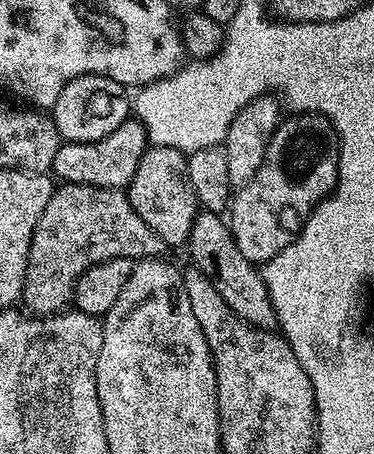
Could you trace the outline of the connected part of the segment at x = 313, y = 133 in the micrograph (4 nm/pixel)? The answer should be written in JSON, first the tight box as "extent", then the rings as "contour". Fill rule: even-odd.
{"extent":[228,113,338,265],"contour":[[[294,113],[289,117],[291,119],[283,118],[279,122],[273,137],[270,139],[268,149],[264,153],[264,161],[260,165],[260,169],[256,169],[256,175],[252,177],[252,181],[248,181],[243,187],[239,187],[233,192],[232,202],[228,208],[228,222],[232,237],[236,241],[236,249],[240,249],[240,253],[244,253],[244,257],[248,257],[248,261],[255,265],[268,263],[272,257],[280,254],[288,244],[294,242],[297,235],[302,232],[302,227],[306,224],[306,218],[314,212],[315,205],[322,202],[333,191],[338,180],[338,136],[335,135],[334,126],[331,125],[330,120],[323,115],[313,113]]]}

